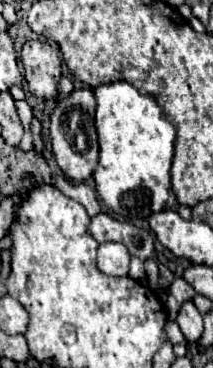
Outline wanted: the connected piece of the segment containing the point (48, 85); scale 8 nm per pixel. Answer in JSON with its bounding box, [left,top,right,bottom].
[19,40,61,100]

